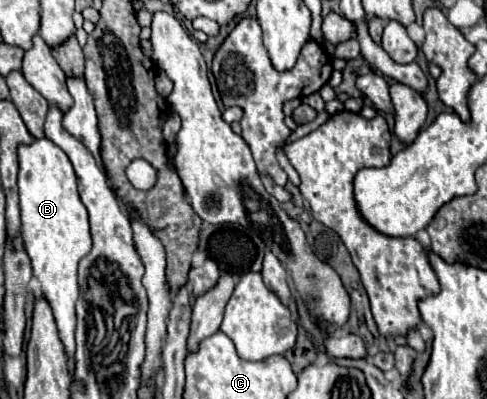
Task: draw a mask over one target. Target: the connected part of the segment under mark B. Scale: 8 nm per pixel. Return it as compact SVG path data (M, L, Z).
M35 139L31 145L19 147L19 207L21 207L21 237L25 243L25 251L31 259L33 277L41 283L41 297L47 299L47 303L53 309L59 337L65 345L69 371L73 375L75 371L75 303L79 297L77 289L77 263L91 251L91 235L89 235L89 221L87 221L87 209L79 199L77 193L77 177L75 171L67 159L67 155L49 139Z

